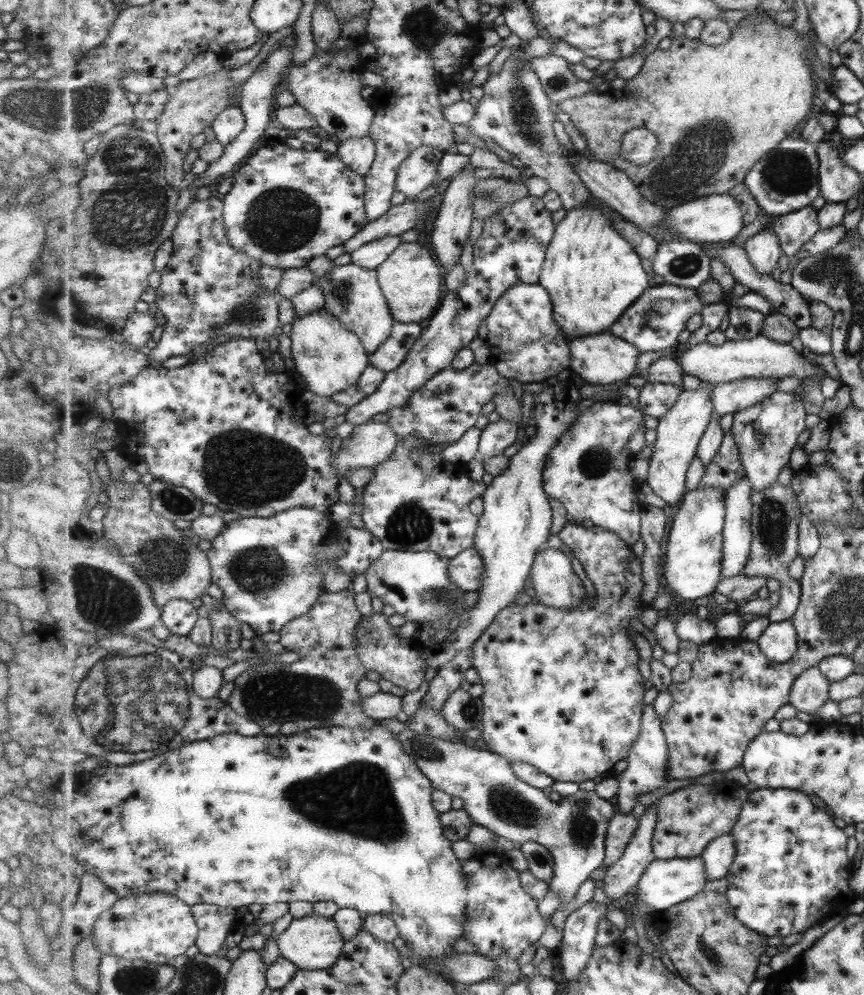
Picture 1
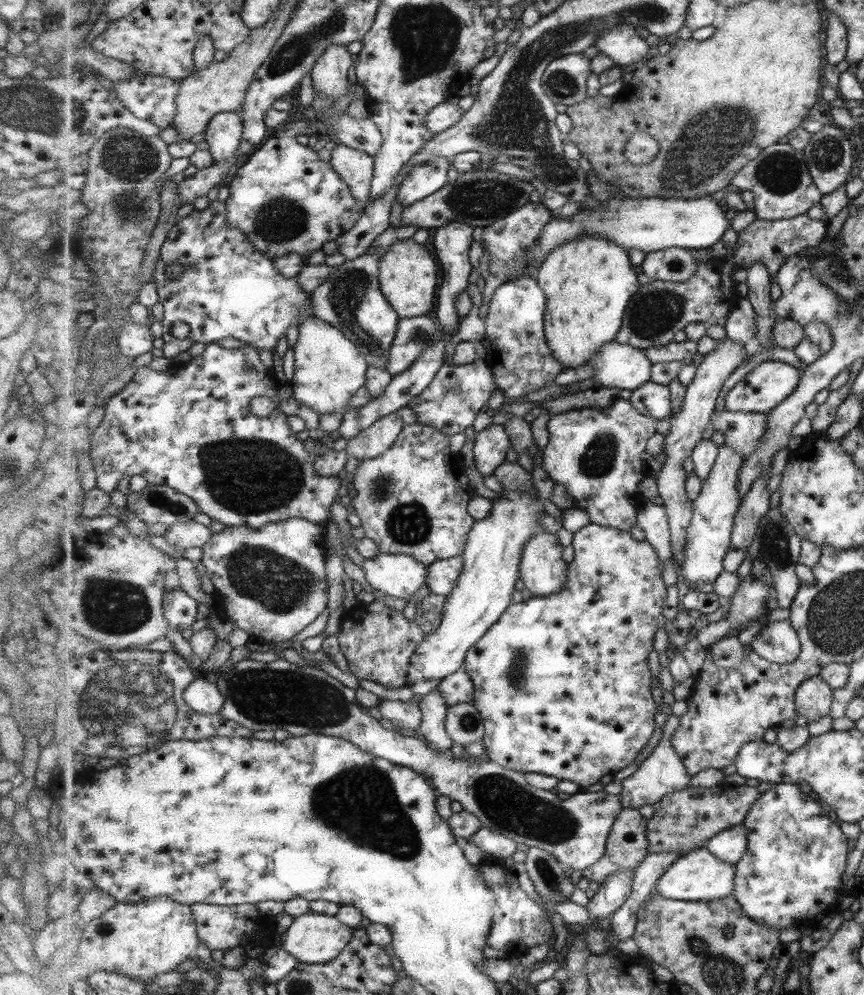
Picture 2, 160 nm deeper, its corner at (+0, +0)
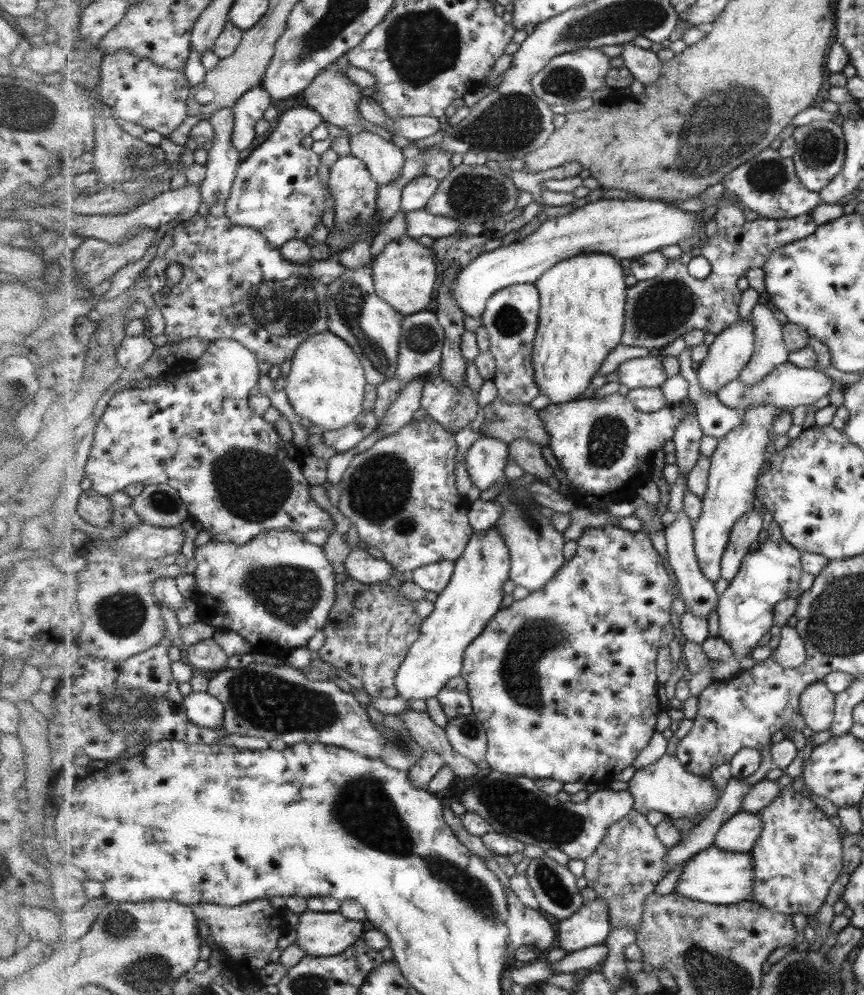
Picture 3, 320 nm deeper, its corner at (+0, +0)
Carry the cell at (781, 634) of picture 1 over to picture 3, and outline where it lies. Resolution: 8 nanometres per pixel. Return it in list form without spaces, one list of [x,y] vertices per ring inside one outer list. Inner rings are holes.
[[[786,624],[781,629],[777,630],[777,632],[781,636],[780,644],[773,652],[771,657],[777,664],[781,665],[785,669],[799,668],[807,661],[808,658],[806,645],[802,636],[800,635],[800,632],[796,629],[796,627],[791,627]]]

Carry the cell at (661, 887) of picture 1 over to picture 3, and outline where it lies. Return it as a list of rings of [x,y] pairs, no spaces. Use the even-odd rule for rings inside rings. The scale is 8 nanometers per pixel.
[[[713,845],[686,862],[674,892],[701,902],[729,906],[744,900],[751,901],[755,883],[755,863],[751,853],[723,850]]]

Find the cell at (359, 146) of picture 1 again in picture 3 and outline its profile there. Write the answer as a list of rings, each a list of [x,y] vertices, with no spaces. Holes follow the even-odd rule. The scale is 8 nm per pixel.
[[[351,153],[345,157],[339,157],[329,170],[330,191],[334,198],[334,228],[336,228],[336,231],[329,232],[325,243],[330,250],[331,257],[338,259],[340,252],[346,246],[357,244],[362,240],[368,240],[368,238],[372,238],[374,242],[382,232],[384,220],[380,217],[378,207],[381,186],[373,179],[366,163]]]

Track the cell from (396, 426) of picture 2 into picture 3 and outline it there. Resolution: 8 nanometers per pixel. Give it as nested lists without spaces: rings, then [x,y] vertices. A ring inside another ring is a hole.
[[[413,379],[403,387],[399,398],[387,412],[385,420],[379,425],[379,430],[383,432],[382,438],[395,434],[403,426],[411,424],[415,414],[422,408],[426,381],[427,379]]]

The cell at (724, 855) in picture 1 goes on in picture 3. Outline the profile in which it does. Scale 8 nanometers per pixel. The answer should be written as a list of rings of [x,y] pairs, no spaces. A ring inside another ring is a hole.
[[[740,811],[723,825],[714,845],[723,850],[751,853],[764,828],[759,813]]]

